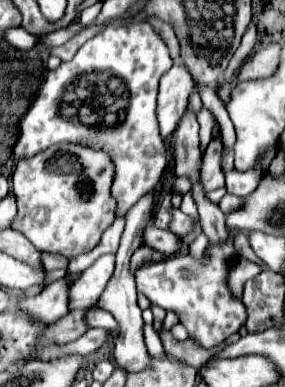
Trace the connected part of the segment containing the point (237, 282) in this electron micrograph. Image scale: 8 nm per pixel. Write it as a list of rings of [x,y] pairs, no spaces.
[[[239,258],[239,260],[233,264],[231,274],[229,274],[229,288],[231,288],[233,296],[241,296],[241,292],[243,292],[243,284],[245,284],[247,280],[255,278],[261,270],[263,270],[263,266]]]

